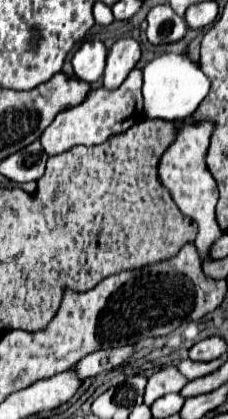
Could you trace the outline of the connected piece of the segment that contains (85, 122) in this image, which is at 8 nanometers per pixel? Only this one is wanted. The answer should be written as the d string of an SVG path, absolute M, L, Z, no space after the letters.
M133 70L125 82L115 88L115 90L91 90L87 100L75 108L67 108L57 118L53 120L51 126L41 136L41 146L49 156L61 154L69 150L71 146L97 146L109 140L115 134L123 134L129 130L133 124L143 120L143 98L141 98L141 84L143 84L143 74L141 70Z

